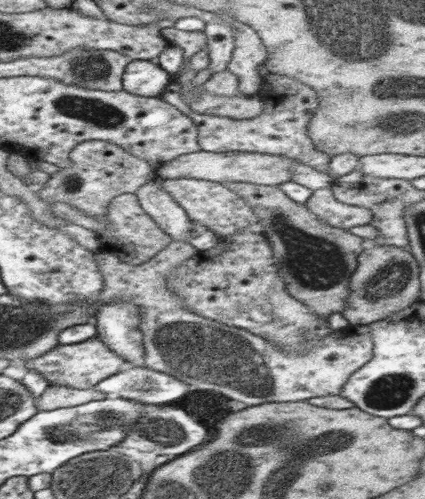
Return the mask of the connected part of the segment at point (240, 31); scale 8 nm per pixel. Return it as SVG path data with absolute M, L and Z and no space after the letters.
M239 25L235 32L234 55L226 70L238 76L238 92L248 97L261 90L264 77L260 75L258 67L264 65L268 51L254 29Z

